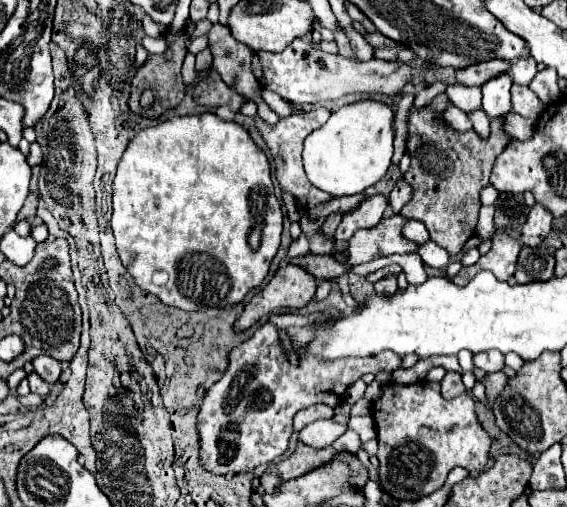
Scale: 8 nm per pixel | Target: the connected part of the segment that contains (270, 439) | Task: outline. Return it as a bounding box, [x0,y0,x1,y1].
[196,322,402,474]

